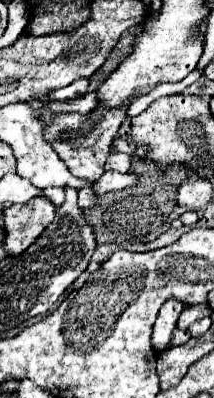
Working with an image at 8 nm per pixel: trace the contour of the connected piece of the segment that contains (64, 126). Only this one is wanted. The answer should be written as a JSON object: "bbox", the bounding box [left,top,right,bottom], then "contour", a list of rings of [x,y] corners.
{"bbox":[42,106,128,184],"contour":[[[122,106],[118,110],[110,110],[110,112],[102,114],[102,116],[98,116],[92,134],[88,138],[84,138],[84,140],[76,138],[76,130],[86,122],[86,116],[82,116],[82,114],[52,116],[46,110],[42,110],[42,114],[46,118],[46,134],[44,134],[44,138],[54,146],[56,154],[62,158],[62,162],[68,166],[68,170],[74,176],[78,176],[78,178],[82,178],[82,180],[86,180],[90,184],[96,184],[98,178],[104,174],[104,164],[106,164],[106,158],[108,158],[108,150],[110,150],[110,144],[112,144],[116,132],[118,132],[120,124],[126,118],[126,108],[128,106]]]}

